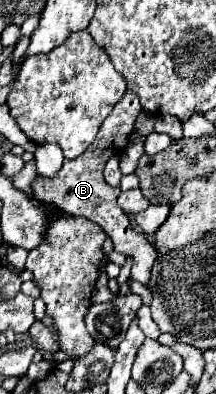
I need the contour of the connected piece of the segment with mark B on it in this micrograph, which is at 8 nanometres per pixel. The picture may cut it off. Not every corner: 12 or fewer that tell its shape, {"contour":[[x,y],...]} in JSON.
{"contour":[[127,92],[95,138],[33,196],[103,228],[133,260],[131,278],[151,288],[157,252],[119,208],[103,178],[123,152],[139,96]]}

